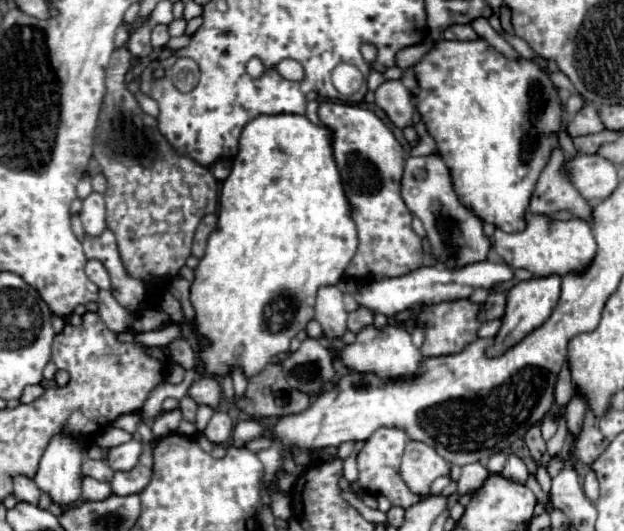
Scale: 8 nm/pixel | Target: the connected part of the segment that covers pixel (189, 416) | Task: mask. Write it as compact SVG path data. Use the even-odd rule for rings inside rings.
M189 395L183 397L183 399L179 401L179 407L181 407L181 411L183 411L183 419L187 419L187 421L195 421L195 415L197 415L199 405L197 405Z

